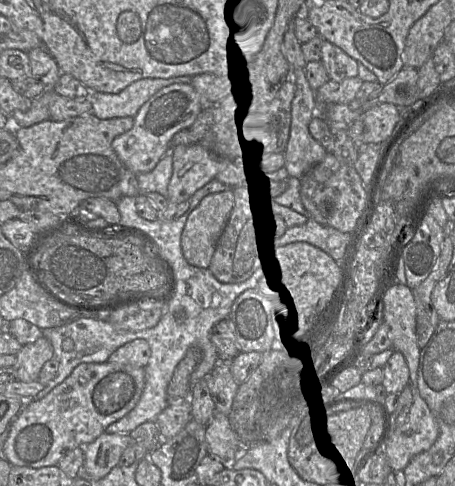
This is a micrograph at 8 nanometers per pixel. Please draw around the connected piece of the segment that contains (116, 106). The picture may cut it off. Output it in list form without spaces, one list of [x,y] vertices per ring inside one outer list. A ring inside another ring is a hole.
[[[143,78],[119,93],[89,92],[92,113],[99,119],[134,118],[141,106],[162,88],[175,84],[172,78]]]

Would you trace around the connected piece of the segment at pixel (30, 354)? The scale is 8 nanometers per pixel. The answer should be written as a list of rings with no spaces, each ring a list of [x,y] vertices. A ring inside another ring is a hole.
[[[42,336],[34,343],[22,346],[16,357],[13,365],[15,379],[34,382],[38,380],[43,365],[54,357],[54,350],[50,341]]]

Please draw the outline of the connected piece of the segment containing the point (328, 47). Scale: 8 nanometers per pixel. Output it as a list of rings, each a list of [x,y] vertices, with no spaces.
[[[327,40],[322,43],[321,62],[330,80],[341,82],[358,76],[358,62]]]

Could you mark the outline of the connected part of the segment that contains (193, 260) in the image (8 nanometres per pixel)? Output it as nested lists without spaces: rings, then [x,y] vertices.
[[[230,191],[205,196],[189,214],[181,233],[181,250],[192,266],[208,268],[231,212]]]

